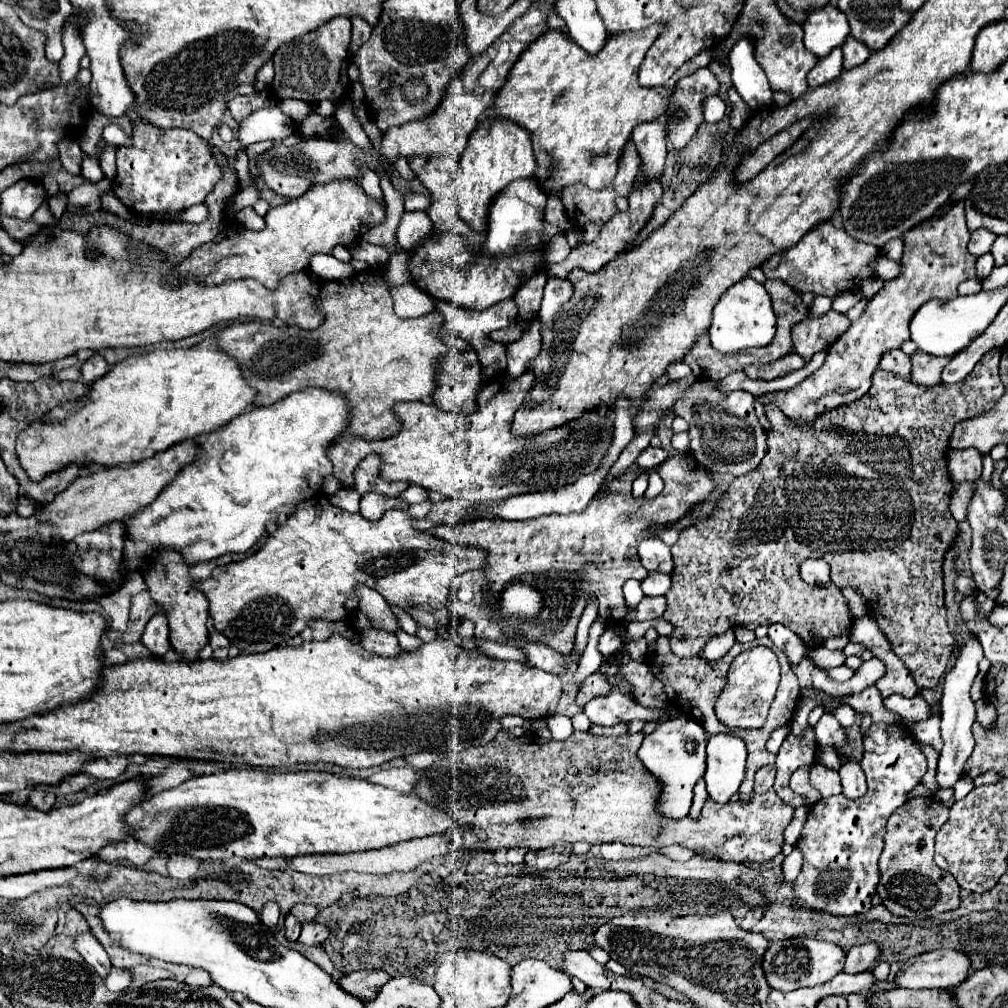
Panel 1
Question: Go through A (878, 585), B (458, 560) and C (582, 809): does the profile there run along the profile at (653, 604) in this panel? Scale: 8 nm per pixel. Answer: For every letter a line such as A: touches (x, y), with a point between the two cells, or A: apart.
A: touches (665, 605)
B: apart
C: apart

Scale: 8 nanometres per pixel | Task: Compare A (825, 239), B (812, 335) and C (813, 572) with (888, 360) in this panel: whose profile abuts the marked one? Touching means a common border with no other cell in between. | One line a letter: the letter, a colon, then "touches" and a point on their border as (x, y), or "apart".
A: apart
B: apart
C: apart

